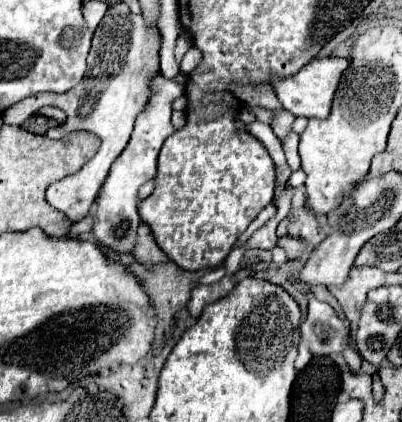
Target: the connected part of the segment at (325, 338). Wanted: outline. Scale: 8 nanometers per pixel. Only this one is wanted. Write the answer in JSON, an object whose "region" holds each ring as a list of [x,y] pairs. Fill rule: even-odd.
{"region":[[[311,297],[307,319],[301,323],[301,333],[313,355],[331,355],[343,351],[347,327],[329,303]]]}

